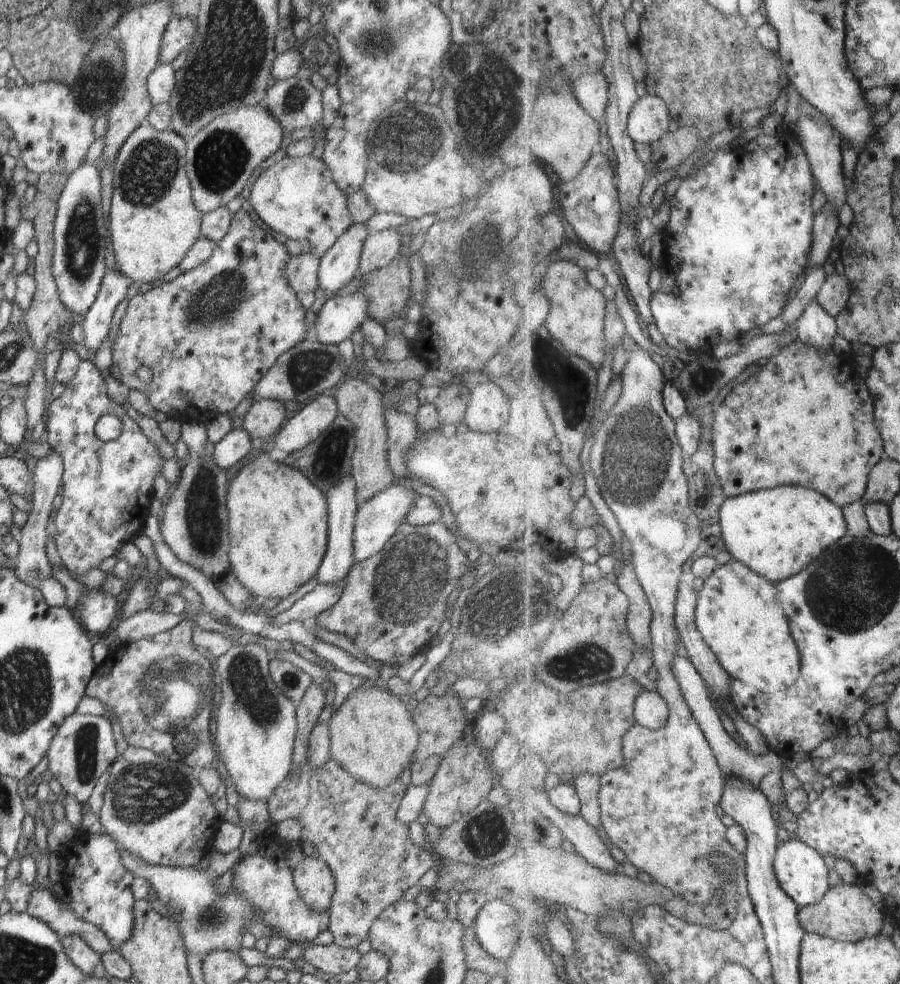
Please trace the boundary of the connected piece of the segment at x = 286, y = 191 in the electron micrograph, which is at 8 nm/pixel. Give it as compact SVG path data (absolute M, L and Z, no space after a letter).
M310 155L286 156L264 170L252 185L248 205L266 226L288 239L306 240L310 244L310 253L322 258L354 223L347 202L347 195L336 186L325 163Z

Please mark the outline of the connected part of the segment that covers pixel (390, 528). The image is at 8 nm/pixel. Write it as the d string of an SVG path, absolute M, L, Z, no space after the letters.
M406 481L406 483L388 486L367 500L366 504L361 505L355 516L353 532L354 560L356 563L368 560L374 554L382 551L388 540L396 534L398 527L405 522L405 518L418 495L409 487L409 481Z

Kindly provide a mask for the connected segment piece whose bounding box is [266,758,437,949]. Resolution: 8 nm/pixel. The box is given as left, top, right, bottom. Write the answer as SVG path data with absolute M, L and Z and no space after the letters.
M330 758L318 770L314 770L308 762L300 770L293 766L272 796L268 796L266 805L270 821L282 825L288 818L297 818L302 827L301 838L316 847L317 856L332 871L335 890L331 896L328 926L334 943L342 948L356 949L362 940L367 939L372 923L380 914L388 906L403 900L406 890L418 885L418 880L437 863L435 855L412 843L408 835L409 825L398 820L397 810L406 791L406 786L399 778L392 780L388 786L372 788L360 780L352 779L336 760Z

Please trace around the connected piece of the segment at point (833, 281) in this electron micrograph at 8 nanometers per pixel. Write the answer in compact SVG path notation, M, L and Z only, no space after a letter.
M830 271L828 280L824 284L818 300L833 317L837 317L842 311L846 310L851 294L852 284L847 274Z

